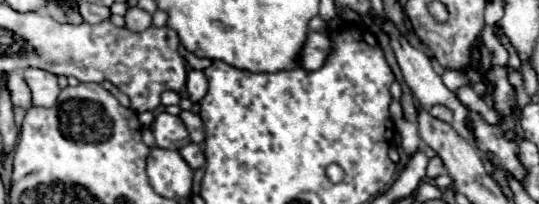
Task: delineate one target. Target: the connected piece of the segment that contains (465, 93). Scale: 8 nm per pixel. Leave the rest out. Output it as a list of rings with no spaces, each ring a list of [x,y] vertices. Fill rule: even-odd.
[[[462,86],[462,88],[458,88],[454,94],[456,94],[456,98],[458,98],[464,106],[480,112],[480,116],[484,116],[484,120],[488,120],[490,124],[494,124],[494,122],[498,120],[496,112],[494,112],[486,102],[482,102],[482,100],[478,98],[478,94],[472,90],[472,86]]]

